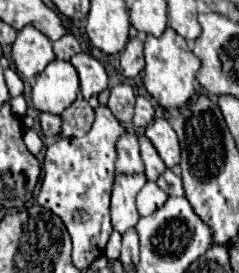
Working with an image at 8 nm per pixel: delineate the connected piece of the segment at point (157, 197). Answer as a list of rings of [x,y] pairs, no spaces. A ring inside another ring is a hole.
[[[147,182],[141,192],[137,194],[137,210],[141,216],[149,216],[153,214],[157,208],[161,208],[165,204],[169,196],[155,184],[155,182]]]

